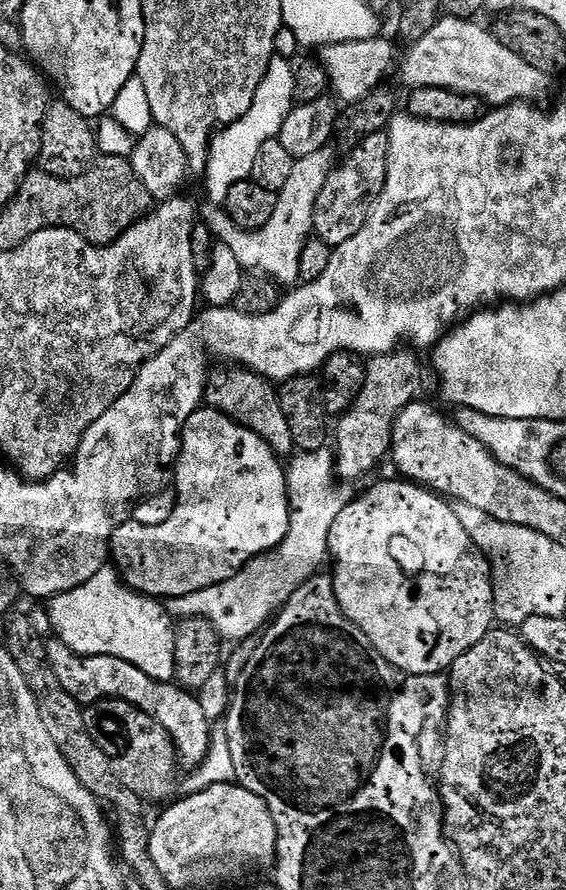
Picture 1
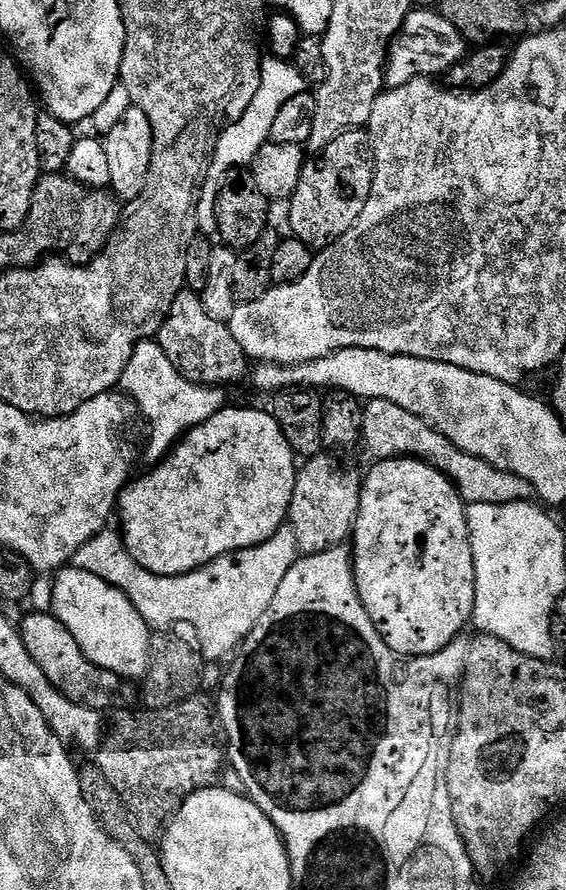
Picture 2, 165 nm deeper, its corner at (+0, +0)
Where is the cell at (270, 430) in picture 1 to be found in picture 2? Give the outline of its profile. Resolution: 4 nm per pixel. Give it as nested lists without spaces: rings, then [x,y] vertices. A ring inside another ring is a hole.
[[[189,290],[174,298],[174,306],[170,306],[170,314],[160,327],[158,343],[166,358],[170,358],[174,370],[178,370],[178,374],[185,376],[191,384],[229,386],[249,375],[250,361],[242,346],[238,346],[238,338],[234,338],[225,321],[210,318],[203,299]]]

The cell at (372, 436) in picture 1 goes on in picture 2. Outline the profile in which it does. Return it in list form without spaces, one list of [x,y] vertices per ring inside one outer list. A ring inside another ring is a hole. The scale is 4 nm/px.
[[[321,454],[305,459],[296,474],[287,523],[301,553],[306,556],[341,547],[351,537],[356,523],[362,476],[343,468],[335,458],[332,454]]]

